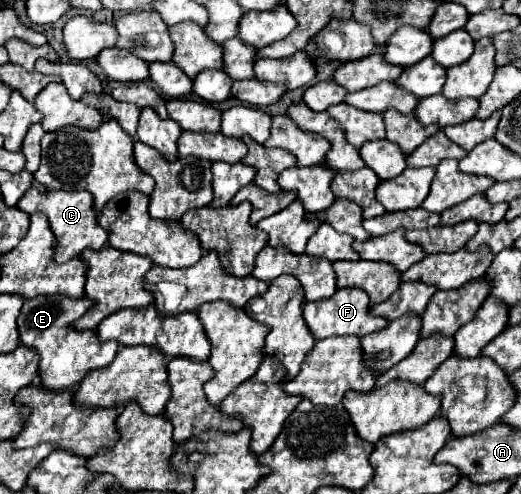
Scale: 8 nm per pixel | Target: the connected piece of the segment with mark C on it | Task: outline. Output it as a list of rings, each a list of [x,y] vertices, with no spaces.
[[[31,187],[17,203],[17,207],[25,213],[45,213],[49,217],[51,229],[57,237],[57,253],[55,253],[55,261],[65,263],[71,257],[79,255],[83,249],[91,247],[91,249],[101,249],[107,243],[107,231],[103,227],[99,227],[97,223],[97,211],[93,209],[93,195],[89,195],[87,191],[47,191],[47,193],[39,193],[35,187]]]

